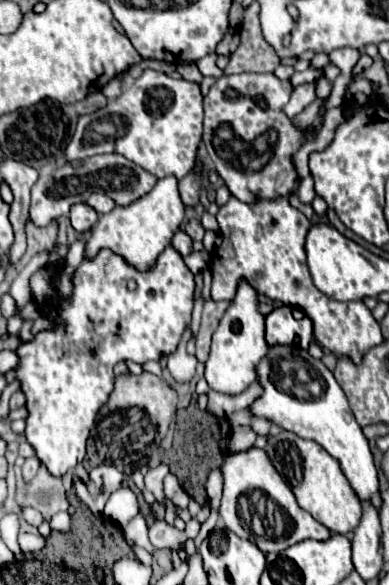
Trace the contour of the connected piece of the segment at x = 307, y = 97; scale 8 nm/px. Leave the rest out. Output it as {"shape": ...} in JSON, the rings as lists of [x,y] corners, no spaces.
{"shape":[[[306,82],[306,84],[300,84],[292,90],[292,98],[290,102],[284,106],[284,113],[293,118],[296,114],[299,114],[308,106],[312,104],[316,98],[316,82]]]}

